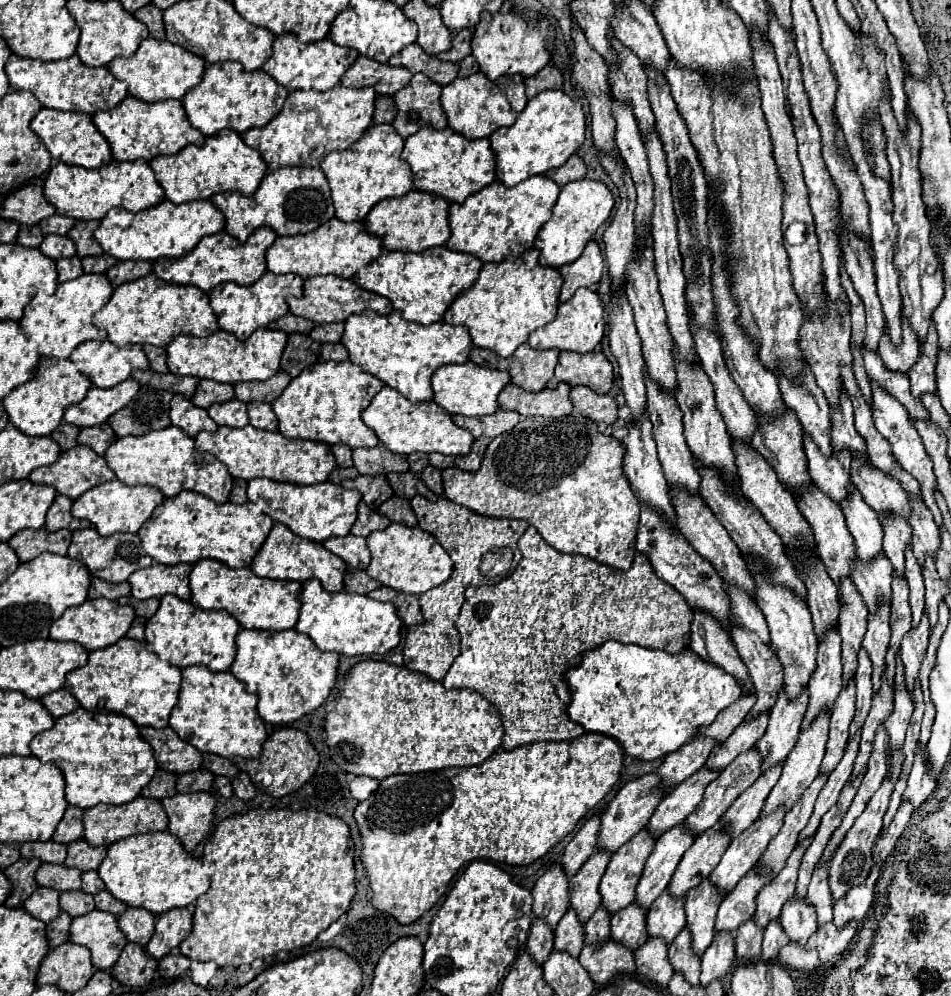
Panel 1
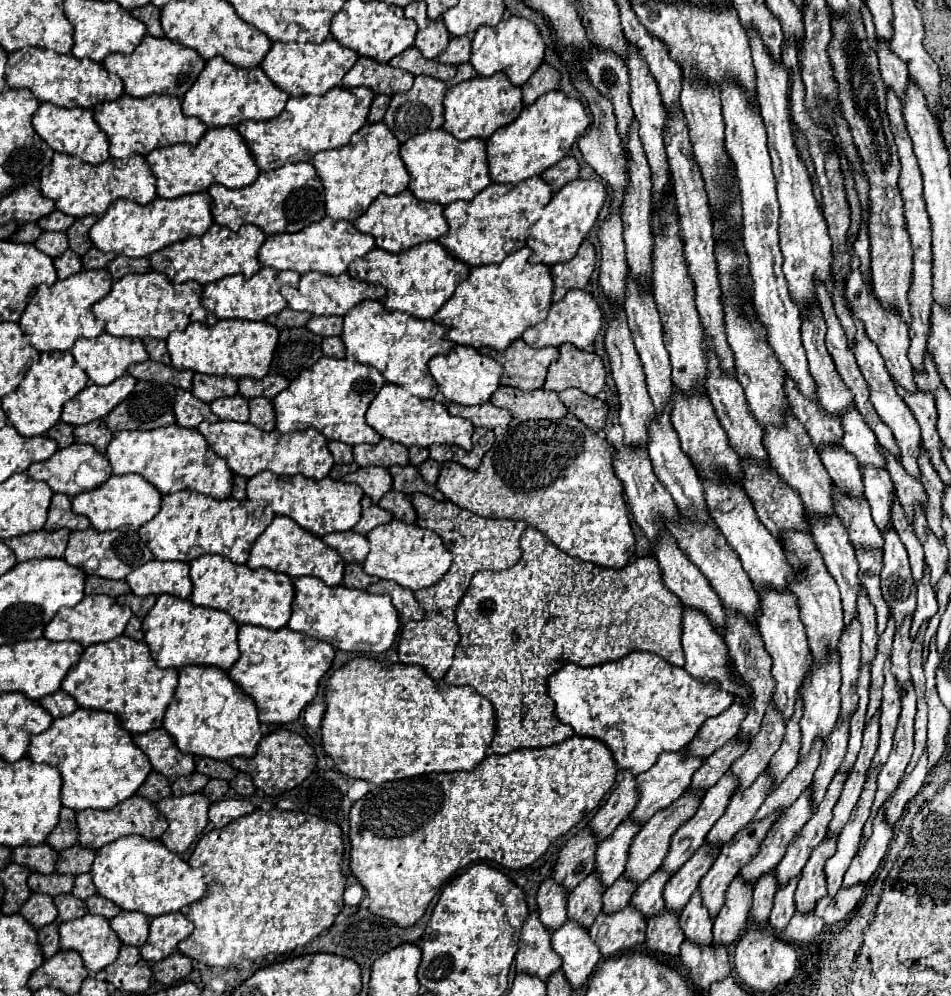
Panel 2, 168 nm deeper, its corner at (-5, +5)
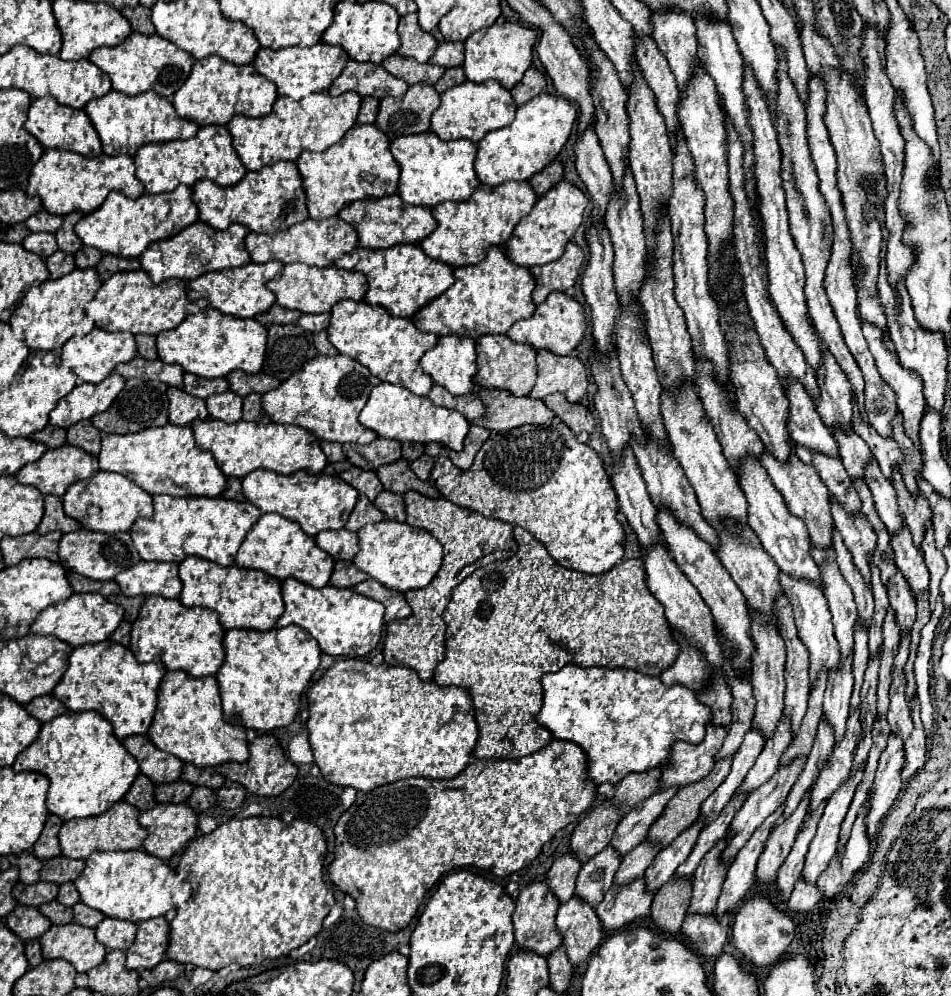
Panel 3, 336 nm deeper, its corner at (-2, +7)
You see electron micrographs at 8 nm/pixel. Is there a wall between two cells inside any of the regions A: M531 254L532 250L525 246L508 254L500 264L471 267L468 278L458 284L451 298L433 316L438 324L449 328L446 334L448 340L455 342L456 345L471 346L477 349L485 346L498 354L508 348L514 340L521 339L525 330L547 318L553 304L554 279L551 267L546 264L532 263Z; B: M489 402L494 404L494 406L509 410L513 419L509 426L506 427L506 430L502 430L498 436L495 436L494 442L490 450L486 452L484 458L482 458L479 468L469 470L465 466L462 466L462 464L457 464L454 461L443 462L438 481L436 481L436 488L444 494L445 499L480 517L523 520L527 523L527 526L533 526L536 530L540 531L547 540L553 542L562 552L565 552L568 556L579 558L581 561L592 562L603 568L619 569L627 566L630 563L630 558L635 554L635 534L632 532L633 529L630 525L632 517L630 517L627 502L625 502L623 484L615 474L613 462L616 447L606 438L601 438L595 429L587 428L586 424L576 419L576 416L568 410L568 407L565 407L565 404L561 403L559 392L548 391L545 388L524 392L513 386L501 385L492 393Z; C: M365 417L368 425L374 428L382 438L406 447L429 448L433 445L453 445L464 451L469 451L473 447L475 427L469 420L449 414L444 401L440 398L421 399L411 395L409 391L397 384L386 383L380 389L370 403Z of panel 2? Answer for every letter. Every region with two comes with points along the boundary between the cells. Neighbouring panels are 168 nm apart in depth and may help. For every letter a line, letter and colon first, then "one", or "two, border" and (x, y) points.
A: one
B: two, border (569, 411), (558, 419), (537, 418), (523, 421), (519, 421), (516, 418), (513, 419)
C: one

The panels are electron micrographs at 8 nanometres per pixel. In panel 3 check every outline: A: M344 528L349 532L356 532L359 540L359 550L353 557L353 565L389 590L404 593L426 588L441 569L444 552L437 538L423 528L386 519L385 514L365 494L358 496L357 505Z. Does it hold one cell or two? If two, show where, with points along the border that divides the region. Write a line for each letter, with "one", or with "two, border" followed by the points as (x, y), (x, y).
A: two, border (385, 519), (369, 522), (356, 532)

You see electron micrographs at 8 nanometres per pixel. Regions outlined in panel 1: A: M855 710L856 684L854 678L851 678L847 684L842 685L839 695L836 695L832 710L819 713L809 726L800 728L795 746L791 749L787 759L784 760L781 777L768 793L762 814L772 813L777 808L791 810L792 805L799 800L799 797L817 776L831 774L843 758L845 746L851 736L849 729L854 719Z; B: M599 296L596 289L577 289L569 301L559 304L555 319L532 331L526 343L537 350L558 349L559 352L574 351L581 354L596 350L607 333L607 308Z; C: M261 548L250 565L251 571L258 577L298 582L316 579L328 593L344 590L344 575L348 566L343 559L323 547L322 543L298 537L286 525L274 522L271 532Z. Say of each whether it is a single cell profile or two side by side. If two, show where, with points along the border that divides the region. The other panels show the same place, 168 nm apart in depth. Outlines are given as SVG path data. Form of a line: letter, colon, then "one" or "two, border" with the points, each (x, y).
A: two, border (832, 710), (829, 718), (825, 751), (819, 766), (820, 773)
B: one
C: one

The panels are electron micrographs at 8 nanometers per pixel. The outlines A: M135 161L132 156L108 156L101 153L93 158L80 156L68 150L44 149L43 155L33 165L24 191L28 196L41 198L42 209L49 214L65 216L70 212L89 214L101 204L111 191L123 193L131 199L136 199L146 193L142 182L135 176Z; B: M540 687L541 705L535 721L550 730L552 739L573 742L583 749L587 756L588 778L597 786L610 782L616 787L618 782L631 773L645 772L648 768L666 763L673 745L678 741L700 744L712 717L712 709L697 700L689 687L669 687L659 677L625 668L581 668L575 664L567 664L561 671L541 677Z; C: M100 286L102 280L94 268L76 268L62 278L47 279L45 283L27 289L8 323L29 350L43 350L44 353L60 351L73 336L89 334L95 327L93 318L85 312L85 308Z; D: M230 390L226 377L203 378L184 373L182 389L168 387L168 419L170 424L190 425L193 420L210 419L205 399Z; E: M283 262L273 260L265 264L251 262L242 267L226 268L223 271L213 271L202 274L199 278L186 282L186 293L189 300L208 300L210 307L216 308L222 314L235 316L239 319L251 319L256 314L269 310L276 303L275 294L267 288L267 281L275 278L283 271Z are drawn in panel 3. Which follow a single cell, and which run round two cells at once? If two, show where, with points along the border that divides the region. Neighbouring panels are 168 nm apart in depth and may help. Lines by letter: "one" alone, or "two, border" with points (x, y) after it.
A: one
B: one
C: one
D: two, border (181, 389), (193, 395), (204, 400)
E: one

